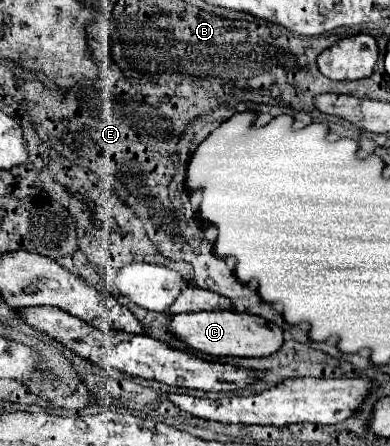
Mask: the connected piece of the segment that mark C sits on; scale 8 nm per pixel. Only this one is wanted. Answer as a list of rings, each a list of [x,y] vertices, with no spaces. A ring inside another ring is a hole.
[[[232,310],[216,312],[192,312],[192,314],[174,314],[170,316],[170,334],[184,342],[186,346],[210,354],[210,356],[270,356],[282,342],[284,332],[280,326],[256,316],[256,314],[238,314]]]

